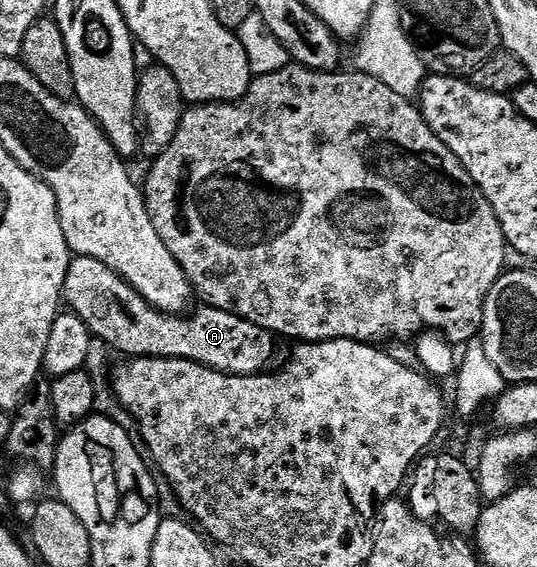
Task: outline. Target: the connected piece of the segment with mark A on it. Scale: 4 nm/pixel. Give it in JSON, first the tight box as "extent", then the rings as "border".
{"extent":[63,256,278,376],"border":[[[77,256],[70,261],[63,298],[68,309],[85,321],[94,338],[101,338],[110,351],[117,353],[118,350],[125,354],[121,356],[130,359],[191,360],[215,372],[255,376],[266,373],[277,354],[278,339],[270,330],[259,328],[259,324],[251,324],[231,312],[204,304],[198,305],[198,310],[194,309],[188,316],[164,314],[143,300],[127,280],[94,258]]]}

